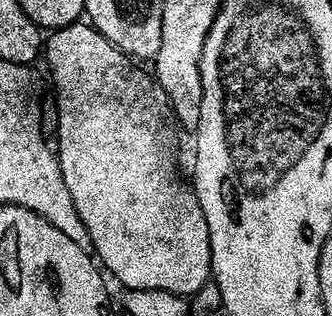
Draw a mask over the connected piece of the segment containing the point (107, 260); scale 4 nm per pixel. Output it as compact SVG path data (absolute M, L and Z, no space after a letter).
M78 22L76 24L68 24L66 28L56 29L52 33L53 36L48 37L47 40L47 56L49 52L49 64L53 67L53 80L57 83L57 146L55 142L55 152L61 161L61 168L63 172L63 181L67 184L67 189L70 191L70 196L75 204L75 210L78 211L79 218L82 219L83 225L87 228L88 234L91 236L91 242L94 243L94 253L96 259L103 265L104 271L108 273L110 277L114 276L119 283L122 284L122 289L131 292L166 292L172 296L179 296L182 298L193 298L196 292L201 292L205 288L205 283L210 283L211 273L213 271L213 255L211 254L211 234L209 233L209 227L207 226L207 218L203 214L203 206L197 201L197 194L193 191L192 187L188 183L185 184L181 181L181 168L177 165L177 128L179 129L179 121L174 115L173 107L169 102L167 94L163 92L157 83L156 79L150 73L145 73L144 67L138 66L130 57L125 56L120 52L111 42L107 42L107 38L103 38L103 34L99 34L96 28L88 22Z

